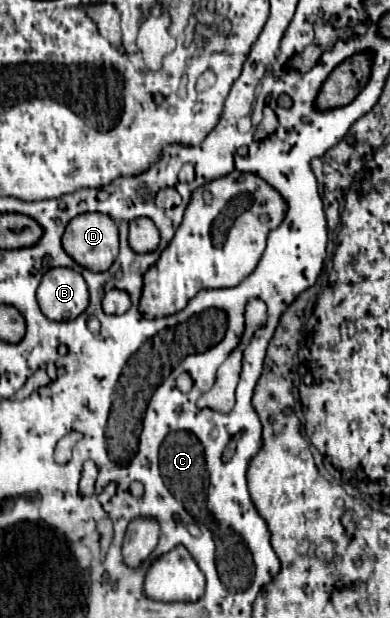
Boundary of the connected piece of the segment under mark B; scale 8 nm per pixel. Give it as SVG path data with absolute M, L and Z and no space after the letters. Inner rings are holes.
M50 268L38 286L38 304L50 320L74 320L88 306L88 286L72 268Z

